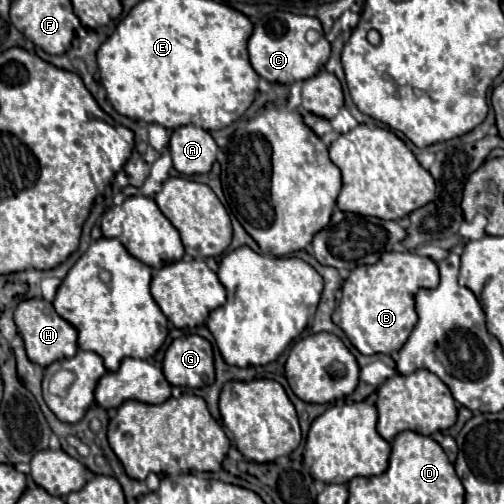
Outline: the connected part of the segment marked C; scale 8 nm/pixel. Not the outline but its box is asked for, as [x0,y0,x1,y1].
[248,12,330,84]

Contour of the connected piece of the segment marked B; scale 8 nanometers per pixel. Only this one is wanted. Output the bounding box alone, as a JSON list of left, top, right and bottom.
[332,252,440,354]

